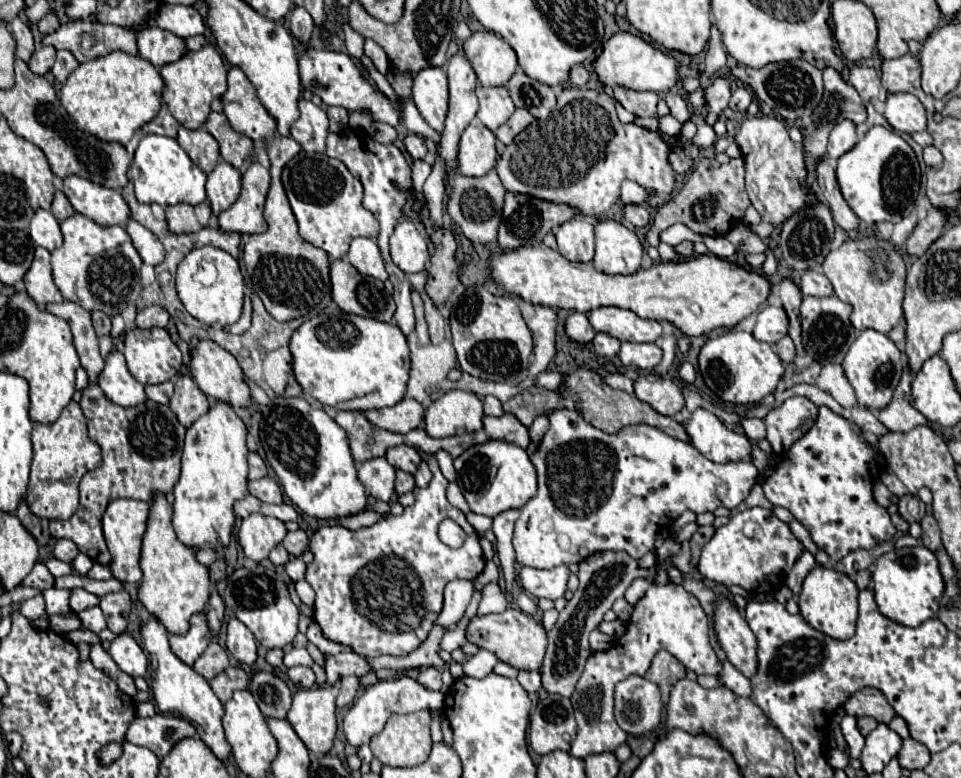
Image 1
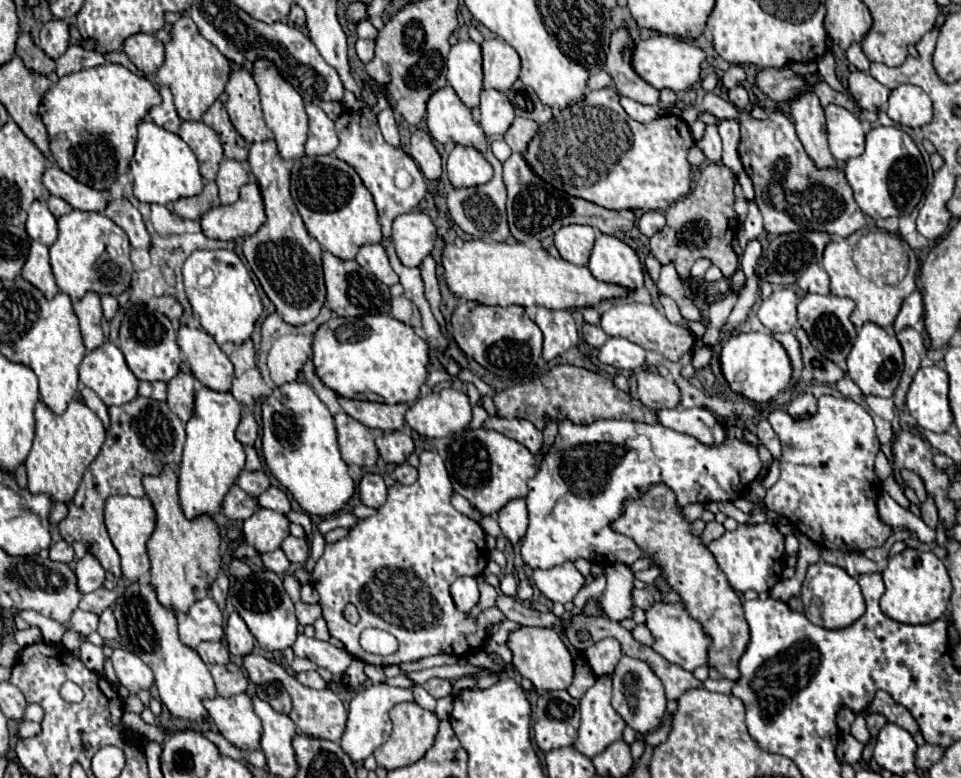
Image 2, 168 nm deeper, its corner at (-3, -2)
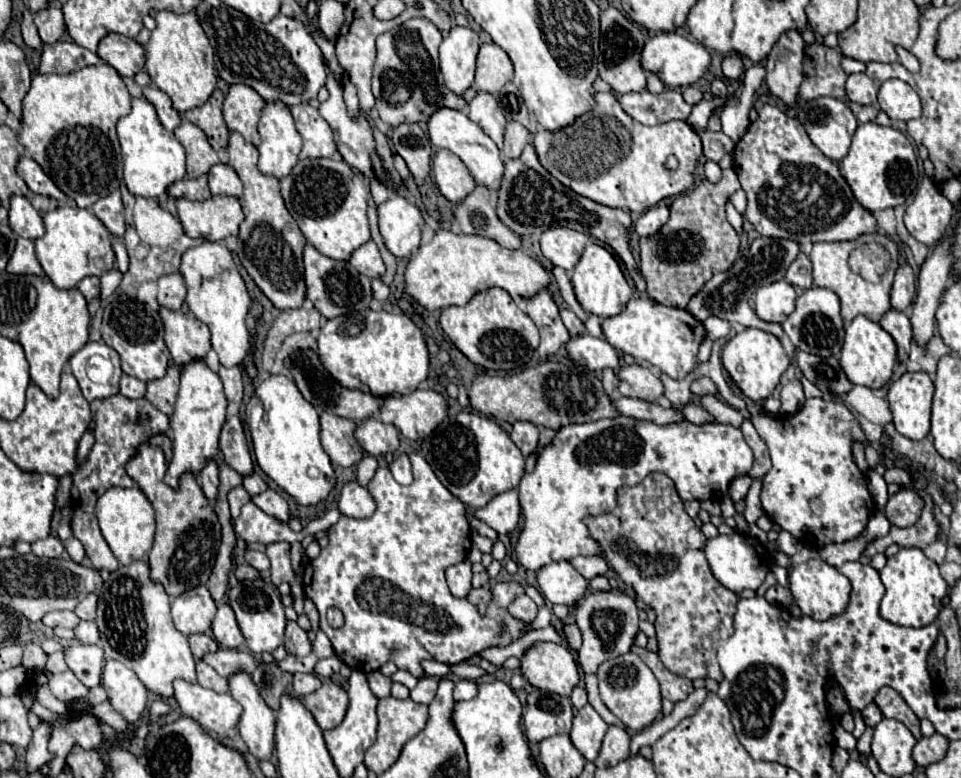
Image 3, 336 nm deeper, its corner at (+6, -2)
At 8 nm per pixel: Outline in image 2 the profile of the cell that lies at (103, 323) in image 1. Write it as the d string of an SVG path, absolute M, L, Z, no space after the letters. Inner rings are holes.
M104 294L102 296L102 310L104 310L106 320L110 320L118 310L118 300L114 296L110 296L110 294Z

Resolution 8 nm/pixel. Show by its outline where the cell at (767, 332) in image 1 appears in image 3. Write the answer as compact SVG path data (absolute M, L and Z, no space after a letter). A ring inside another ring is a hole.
M779 280L769 286L761 286L755 292L755 314L765 322L783 324L795 310L795 290L789 282Z

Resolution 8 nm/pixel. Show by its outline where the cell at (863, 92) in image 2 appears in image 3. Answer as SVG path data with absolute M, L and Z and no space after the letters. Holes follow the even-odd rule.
M849 74L845 90L847 90L847 98L851 102L869 104L869 106L873 106L877 102L879 88L867 74Z

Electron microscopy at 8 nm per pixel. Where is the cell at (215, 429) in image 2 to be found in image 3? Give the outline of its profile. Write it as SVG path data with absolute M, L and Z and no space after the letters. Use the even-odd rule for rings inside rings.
M201 360L191 362L183 366L181 372L181 388L175 404L175 412L171 416L171 440L173 440L173 458L169 464L169 470L165 474L165 482L173 486L173 490L179 488L179 480L183 474L199 474L207 460L215 460L219 454L219 432L225 422L225 410L227 410L227 398L223 394L223 384L215 372L209 370L209 366Z

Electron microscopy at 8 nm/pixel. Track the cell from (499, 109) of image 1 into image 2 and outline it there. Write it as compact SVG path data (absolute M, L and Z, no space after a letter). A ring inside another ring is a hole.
M482 90L480 96L480 124L488 136L504 136L514 120L512 104L504 92Z

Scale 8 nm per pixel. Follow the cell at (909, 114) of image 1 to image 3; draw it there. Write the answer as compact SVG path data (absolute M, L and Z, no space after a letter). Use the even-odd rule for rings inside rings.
M887 80L879 88L881 110L893 120L913 120L921 114L919 94L903 80Z

